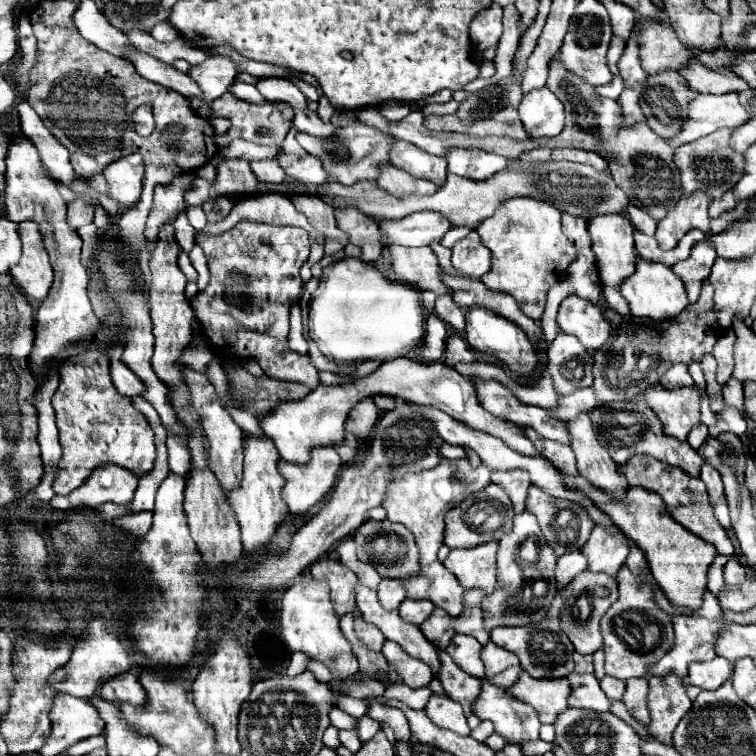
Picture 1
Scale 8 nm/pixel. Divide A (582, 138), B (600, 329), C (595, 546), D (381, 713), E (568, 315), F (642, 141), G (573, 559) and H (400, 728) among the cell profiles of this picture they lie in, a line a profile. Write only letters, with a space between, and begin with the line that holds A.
A F
B E
C
D H
G

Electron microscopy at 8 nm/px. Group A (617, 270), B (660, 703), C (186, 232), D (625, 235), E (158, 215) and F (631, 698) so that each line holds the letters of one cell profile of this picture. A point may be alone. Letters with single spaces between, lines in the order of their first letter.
A D
B
C
E
F

